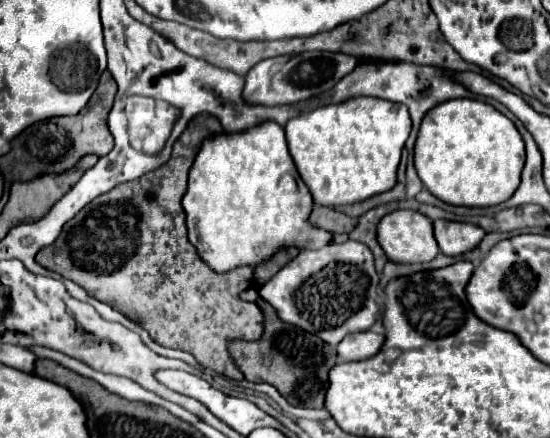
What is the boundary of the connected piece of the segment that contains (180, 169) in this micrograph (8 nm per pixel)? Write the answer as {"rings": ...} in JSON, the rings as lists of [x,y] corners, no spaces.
{"rings":[[[211,114],[195,116],[187,124],[179,140],[173,144],[171,158],[163,166],[137,180],[117,184],[113,190],[97,196],[93,202],[81,208],[63,226],[59,238],[51,246],[45,246],[37,252],[37,262],[47,270],[73,280],[75,284],[85,288],[89,296],[95,296],[97,300],[109,304],[129,320],[135,320],[161,346],[185,350],[193,354],[203,368],[209,368],[233,380],[241,380],[243,374],[239,372],[239,368],[235,368],[235,362],[227,352],[227,342],[233,338],[257,340],[263,332],[261,310],[255,304],[243,302],[239,298],[239,292],[249,288],[253,282],[253,266],[239,266],[221,274],[199,260],[197,248],[187,238],[185,212],[181,208],[181,198],[187,188],[187,172],[193,164],[199,144],[205,136],[219,132],[223,132],[223,128]]]}

